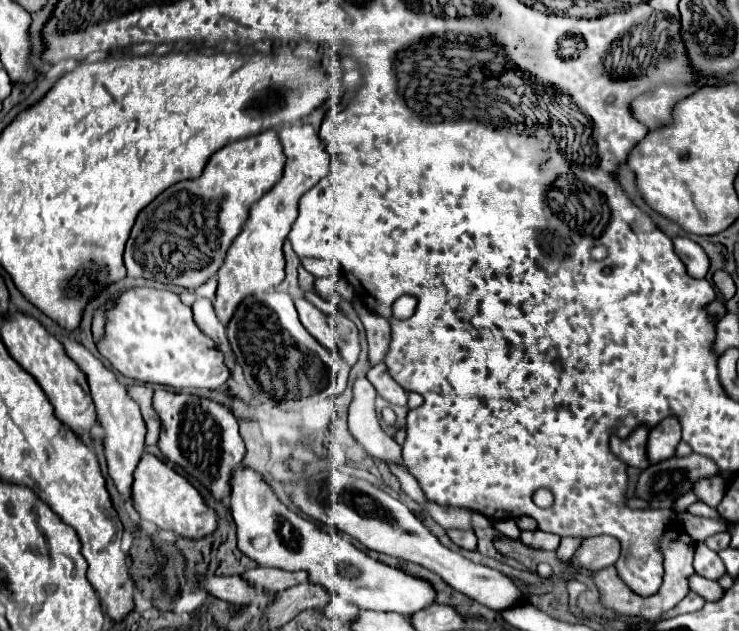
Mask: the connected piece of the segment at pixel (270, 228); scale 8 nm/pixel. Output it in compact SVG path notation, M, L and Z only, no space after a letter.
M292 125L282 127L278 131L278 139L282 143L286 165L280 181L256 203L250 207L250 215L228 249L226 261L218 271L218 289L214 299L214 311L218 319L226 325L234 315L238 303L254 295L258 291L268 291L284 281L284 253L282 245L290 233L292 223L298 217L298 201L300 197L312 189L322 177L328 175L330 155L324 149L322 139L314 131L312 125Z

